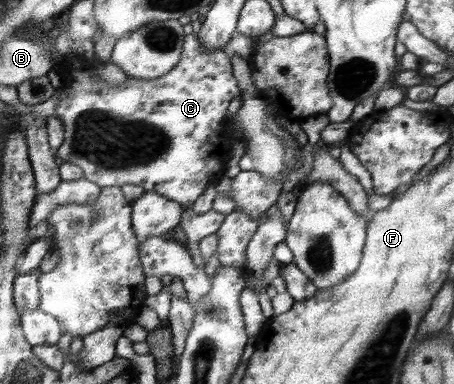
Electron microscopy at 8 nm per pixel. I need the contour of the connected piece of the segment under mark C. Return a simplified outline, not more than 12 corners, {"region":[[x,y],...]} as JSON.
{"region":[[223,49],[159,78],[64,79],[56,154],[190,208],[220,178]]}

